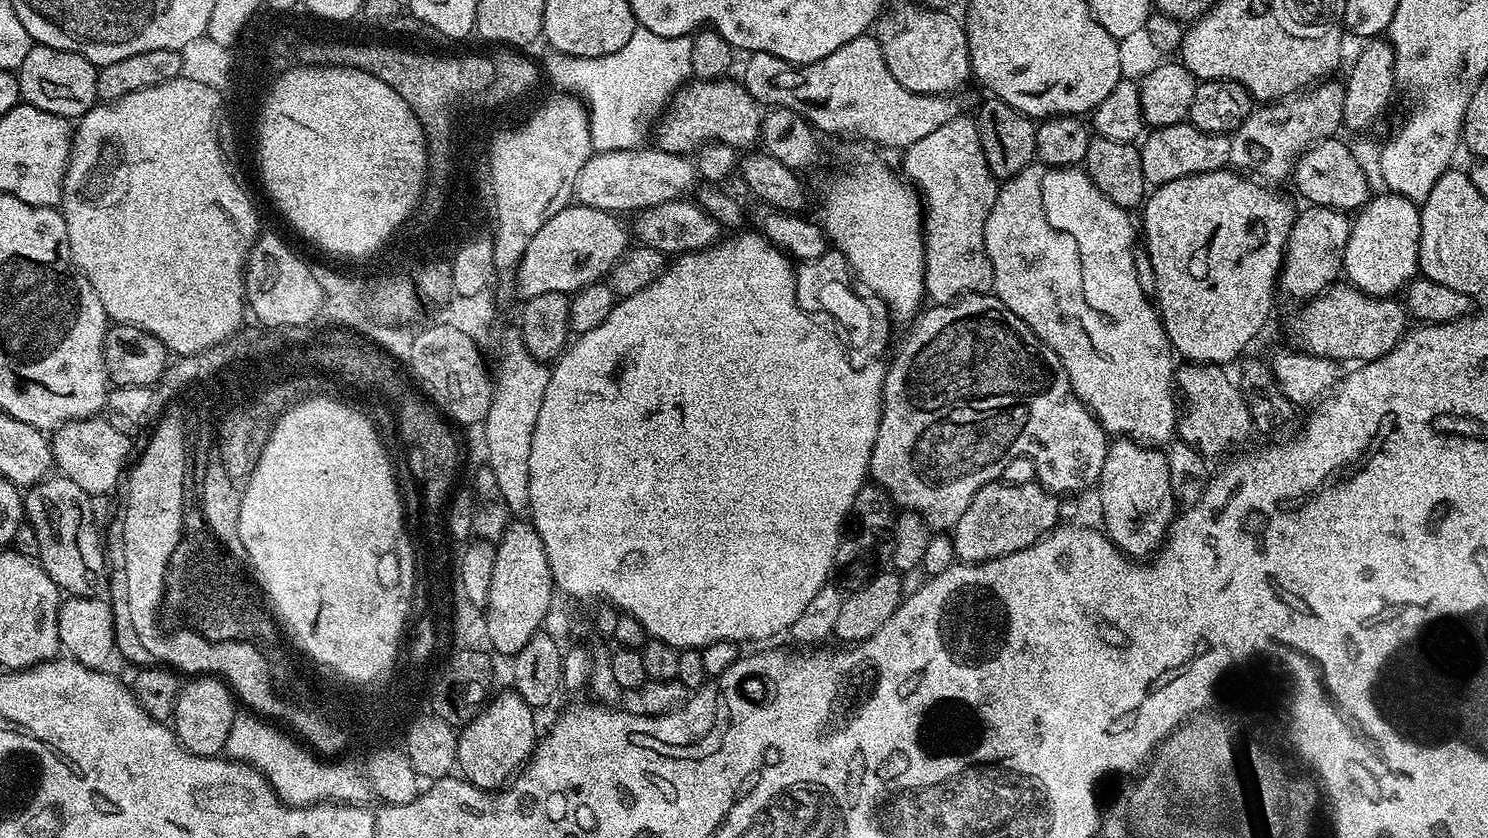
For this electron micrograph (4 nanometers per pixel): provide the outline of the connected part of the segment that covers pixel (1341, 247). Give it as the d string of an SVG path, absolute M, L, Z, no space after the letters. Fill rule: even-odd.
M1304 206L1292 223L1288 246L1284 250L1284 265L1280 267L1278 288L1292 300L1308 302L1327 291L1341 279L1344 271L1346 242L1350 242L1352 220L1349 213L1326 206Z

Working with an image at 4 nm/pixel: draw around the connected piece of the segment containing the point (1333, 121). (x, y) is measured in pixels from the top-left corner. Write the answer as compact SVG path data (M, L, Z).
M1328 78L1295 98L1285 98L1253 107L1248 117L1230 136L1230 164L1264 182L1284 180L1293 175L1297 160L1313 144L1330 140L1344 123L1344 85Z

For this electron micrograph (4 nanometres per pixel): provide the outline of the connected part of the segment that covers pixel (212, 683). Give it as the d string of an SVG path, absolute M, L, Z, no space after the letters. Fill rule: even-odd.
M200 674L181 683L170 727L187 752L193 752L196 756L220 756L237 711L238 701L224 681L218 676Z

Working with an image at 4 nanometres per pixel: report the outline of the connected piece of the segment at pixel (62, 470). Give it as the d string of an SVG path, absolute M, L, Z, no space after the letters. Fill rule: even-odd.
M97 414L87 416L85 420L61 424L51 433L50 443L52 459L59 475L74 482L89 497L93 497L117 491L120 476L125 473L129 463L128 451L131 450L133 441L126 434L114 430L114 426L110 426L103 415Z

